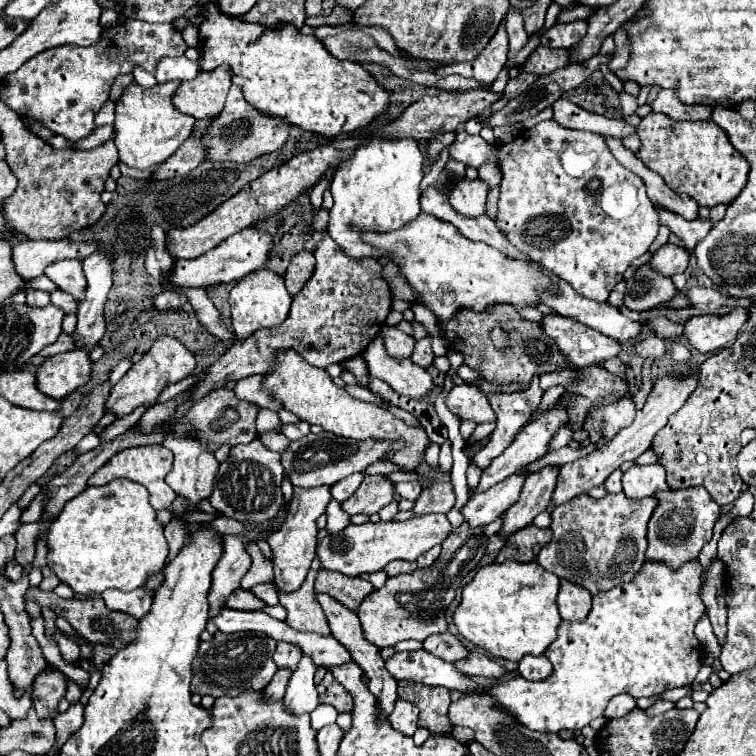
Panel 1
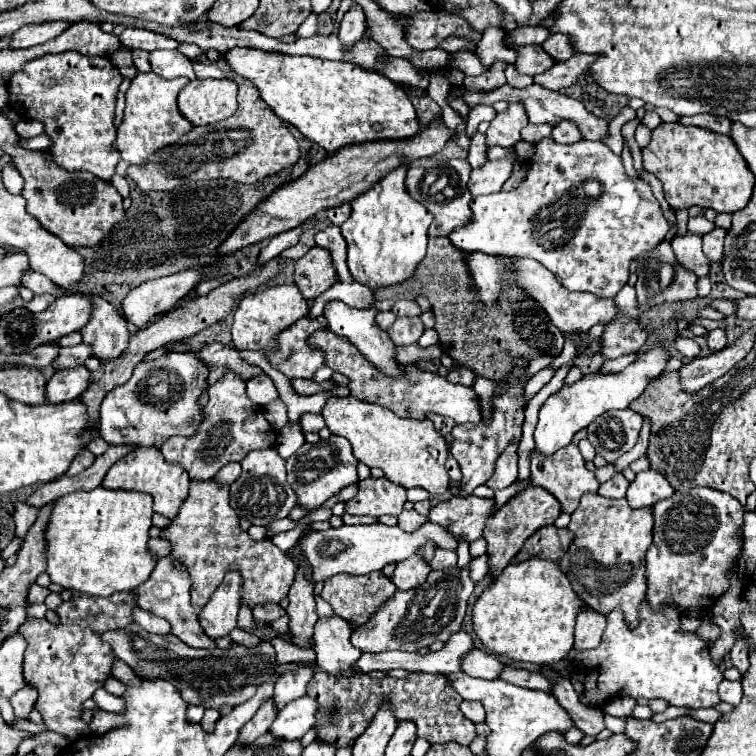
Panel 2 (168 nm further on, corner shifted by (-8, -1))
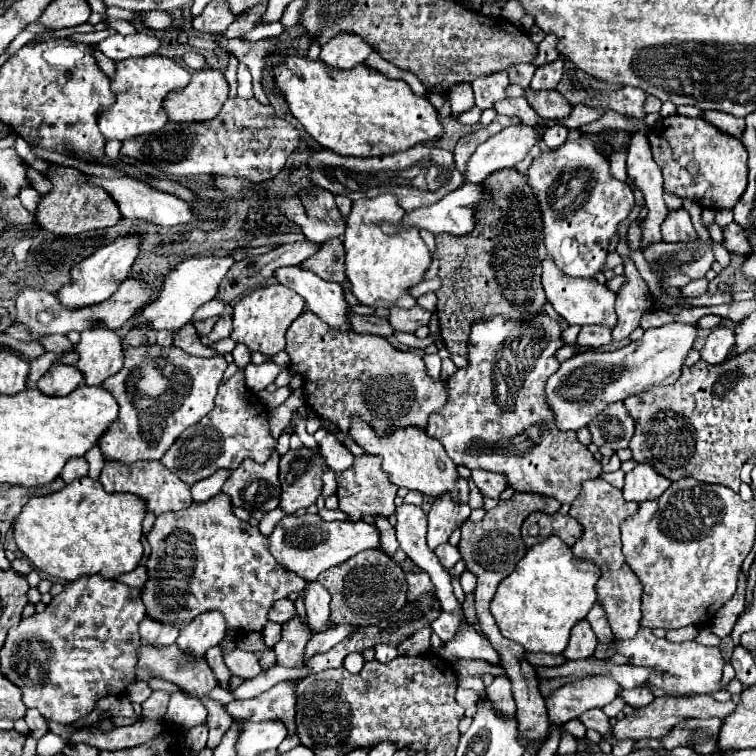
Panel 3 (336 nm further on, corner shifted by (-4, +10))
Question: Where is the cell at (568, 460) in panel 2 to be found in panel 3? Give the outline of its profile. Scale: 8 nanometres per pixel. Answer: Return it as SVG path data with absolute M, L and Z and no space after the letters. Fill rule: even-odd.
M546 313L526 323L504 321L504 317L476 323L470 335L470 365L466 369L458 369L446 381L446 389L450 393L448 407L444 407L442 413L430 415L426 431L444 445L447 455L456 465L504 473L508 475L508 485L514 491L540 493L554 497L560 503L572 503L580 493L582 481L596 479L602 473L602 467L594 455L576 439L576 433L556 429L552 413L548 413L548 405L544 405L544 385L548 377L560 367L560 363L554 359L556 349L562 347L560 333L562 331L558 323ZM480 441L486 445L476 447Z

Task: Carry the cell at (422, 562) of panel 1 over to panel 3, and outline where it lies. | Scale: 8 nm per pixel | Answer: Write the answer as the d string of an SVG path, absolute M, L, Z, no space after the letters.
M444 543L444 545L436 547L434 553L438 555L440 563L442 563L446 569L452 569L452 567L460 561L460 551L458 551L458 547L454 547L454 545L450 545L450 543Z

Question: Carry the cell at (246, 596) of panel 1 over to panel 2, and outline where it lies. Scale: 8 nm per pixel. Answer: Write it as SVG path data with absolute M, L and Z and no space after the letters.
M264 604L264 606L258 606L252 610L254 618L264 622L264 624L272 624L274 620L282 618L286 614L286 610L280 606L280 604Z

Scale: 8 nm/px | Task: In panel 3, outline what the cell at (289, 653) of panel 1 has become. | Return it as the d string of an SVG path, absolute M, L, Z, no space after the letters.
M280 681L278 685L260 693L258 697L228 703L226 709L234 719L238 717L250 721L264 721L280 717L280 721L288 721L288 735L292 735L296 731L294 729L296 681Z

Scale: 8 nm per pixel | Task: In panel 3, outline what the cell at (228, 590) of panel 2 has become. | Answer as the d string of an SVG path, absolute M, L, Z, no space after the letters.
M220 611L200 613L194 621L190 621L178 637L178 645L184 651L190 651L196 657L202 657L208 647L218 645L226 635L226 619Z

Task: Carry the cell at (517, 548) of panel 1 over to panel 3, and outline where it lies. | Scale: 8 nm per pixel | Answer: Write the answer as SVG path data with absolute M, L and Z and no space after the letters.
M532 513L522 525L522 541L526 547L536 545L540 539L548 535L558 535L568 547L572 547L582 535L582 525L570 515L562 515L562 513L554 513L554 515Z

